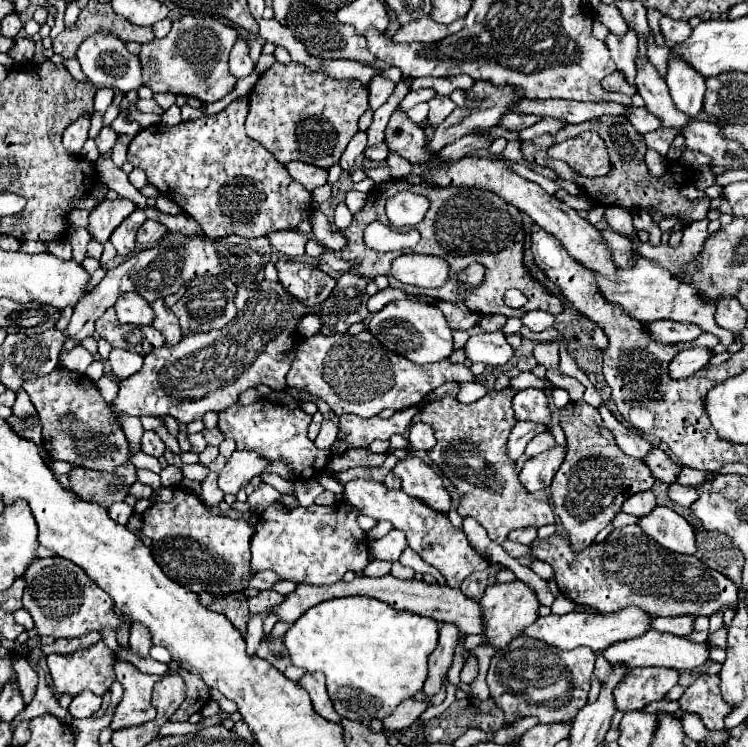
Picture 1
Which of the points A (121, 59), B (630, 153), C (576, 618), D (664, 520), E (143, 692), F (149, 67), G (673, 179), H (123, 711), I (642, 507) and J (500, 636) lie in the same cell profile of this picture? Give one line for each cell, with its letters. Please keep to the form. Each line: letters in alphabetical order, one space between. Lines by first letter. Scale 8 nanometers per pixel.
A
B G
C
D
E H
F
I
J

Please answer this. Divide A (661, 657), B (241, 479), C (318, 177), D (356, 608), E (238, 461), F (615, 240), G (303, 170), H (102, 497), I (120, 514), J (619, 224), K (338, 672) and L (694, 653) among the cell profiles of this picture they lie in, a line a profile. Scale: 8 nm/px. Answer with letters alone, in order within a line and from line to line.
A L
B E
C G
D K
F
H
I
J

